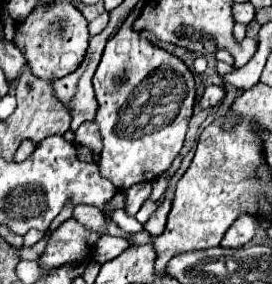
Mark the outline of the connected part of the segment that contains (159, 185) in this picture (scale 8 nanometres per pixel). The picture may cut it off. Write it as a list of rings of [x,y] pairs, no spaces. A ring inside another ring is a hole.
[[[163,173],[163,175],[159,175],[155,181],[153,181],[153,191],[151,191],[151,199],[153,201],[157,201],[165,191],[167,191],[167,185],[169,185],[169,177],[167,177],[167,173]]]

